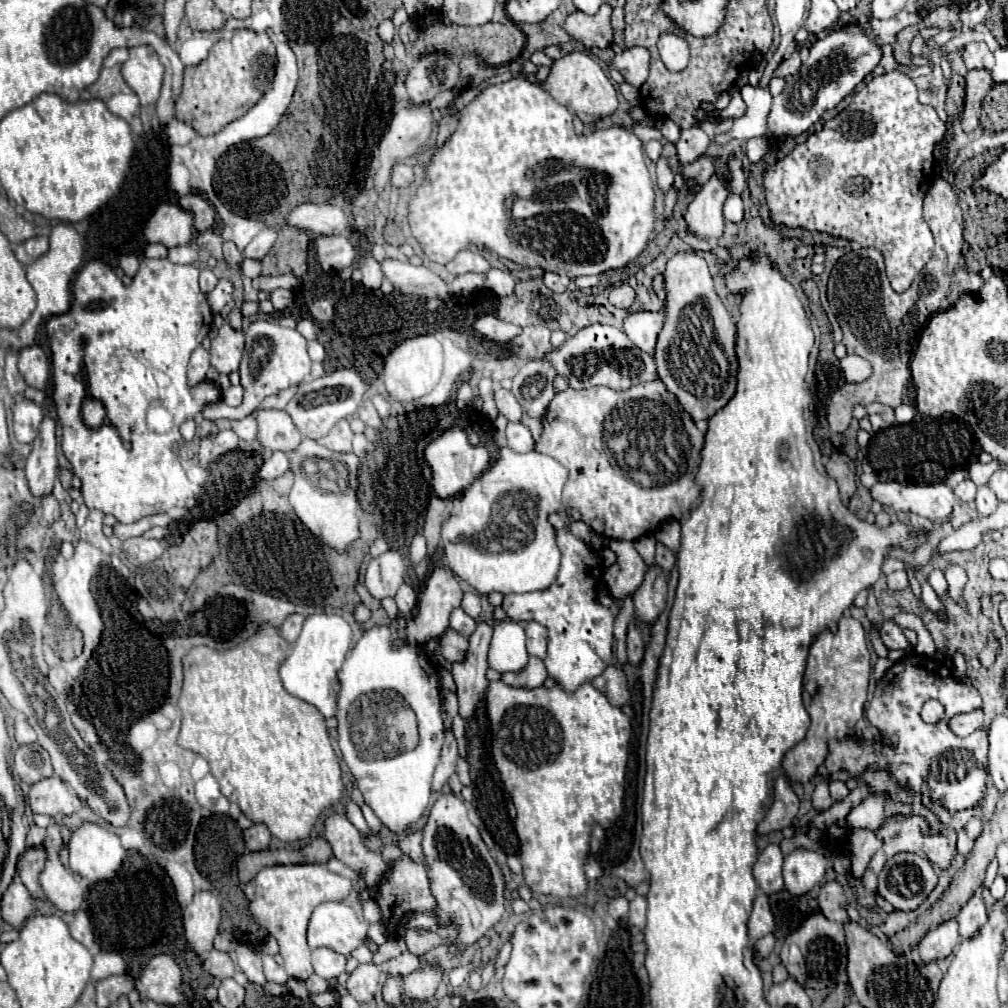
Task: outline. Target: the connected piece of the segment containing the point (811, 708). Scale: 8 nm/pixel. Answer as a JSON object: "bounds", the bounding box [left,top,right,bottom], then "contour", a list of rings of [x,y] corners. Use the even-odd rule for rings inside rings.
{"bounds":[782,616,872,782],"contour":[[[842,616],[836,634],[826,630],[814,640],[804,674],[804,708],[812,718],[812,726],[806,738],[786,752],[782,762],[782,768],[792,782],[808,782],[828,754],[828,740],[846,738],[862,718],[870,670],[872,666],[864,628],[856,618]]]}

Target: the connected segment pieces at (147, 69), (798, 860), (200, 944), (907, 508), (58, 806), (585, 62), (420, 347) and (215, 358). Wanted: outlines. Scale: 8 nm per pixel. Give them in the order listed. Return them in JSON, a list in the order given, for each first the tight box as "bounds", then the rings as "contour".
[{"bounds":[122,46,164,104],"contour":[[[152,46],[130,48],[128,60],[122,64],[122,76],[128,86],[138,94],[140,104],[156,104],[160,96],[164,66]]]},{"bounds":[784,848,830,896],"contour":[[[796,848],[784,858],[786,890],[794,896],[810,892],[824,878],[826,868],[830,868],[830,858],[806,848]]]},{"bounds":[184,890,220,956],"contour":[[[208,890],[196,892],[184,908],[184,934],[198,956],[206,956],[212,950],[214,936],[220,928],[220,912],[220,900]]]},{"bounds":[870,482,956,520],"contour":[[[878,482],[870,488],[872,498],[878,500],[884,506],[892,506],[898,512],[914,512],[928,520],[946,520],[954,508],[956,496],[954,492],[944,484],[898,484],[898,482]]]},{"bounds":[28,776,78,814],"contour":[[[50,776],[30,786],[28,802],[34,814],[72,814],[78,808],[78,798],[70,794],[70,788],[58,778]]]},{"bounds":[542,52,618,122],"contour":[[[568,52],[562,58],[554,60],[554,64],[550,66],[550,76],[542,82],[542,88],[560,104],[564,104],[572,114],[576,114],[582,122],[594,122],[596,118],[608,116],[618,108],[616,88],[600,68],[600,64],[586,52]]]},{"bounds":[384,334,442,400],"contour":[[[434,334],[416,336],[398,344],[386,358],[384,358],[384,384],[392,398],[396,400],[416,400],[428,394],[440,380],[442,374],[442,344],[434,338]]]},{"bounds":[210,314,244,374],"contour":[[[214,314],[214,326],[218,328],[218,336],[212,340],[210,356],[212,366],[220,374],[230,374],[238,370],[242,354],[244,354],[244,332],[234,330],[226,318],[220,314]]]}]

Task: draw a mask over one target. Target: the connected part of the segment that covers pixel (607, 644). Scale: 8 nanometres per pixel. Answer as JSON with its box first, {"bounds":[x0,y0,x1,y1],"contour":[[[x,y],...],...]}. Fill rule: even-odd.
{"bounds":[502,530,614,692],"contour":[[[558,530],[558,546],[562,550],[562,566],[556,582],[546,592],[526,592],[504,596],[502,608],[512,620],[528,620],[528,610],[552,610],[544,616],[548,632],[548,654],[544,658],[548,674],[572,692],[582,682],[590,682],[602,674],[612,660],[614,644],[614,614],[604,608],[596,598],[596,588],[602,578],[602,564],[598,556],[568,530]]]}

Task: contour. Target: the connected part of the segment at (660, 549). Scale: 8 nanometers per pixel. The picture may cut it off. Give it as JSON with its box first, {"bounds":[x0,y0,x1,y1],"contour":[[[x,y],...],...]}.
{"bounds":[656,542,676,572],"contour":[[[658,542],[658,544],[656,544],[656,564],[658,564],[660,568],[664,568],[666,572],[670,572],[672,566],[674,566],[674,562],[676,562],[674,552],[672,552],[670,548],[666,548],[662,542]]]}

